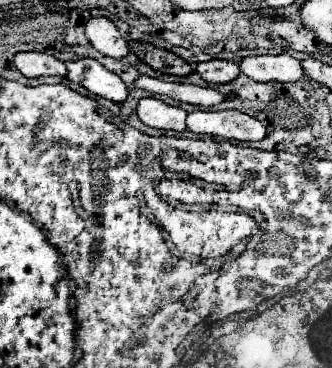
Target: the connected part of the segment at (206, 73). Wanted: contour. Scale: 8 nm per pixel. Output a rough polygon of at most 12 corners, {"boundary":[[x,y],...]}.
{"boundary":[[230,60],[200,62],[196,72],[210,84],[226,84],[240,74]]}

